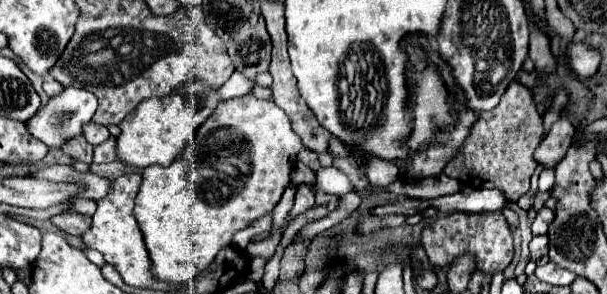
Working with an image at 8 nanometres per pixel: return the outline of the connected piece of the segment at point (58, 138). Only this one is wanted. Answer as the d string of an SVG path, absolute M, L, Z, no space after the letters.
M65 87L59 95L51 97L47 101L47 105L43 105L25 123L25 127L35 139L39 139L51 151L55 151L55 149L61 149L63 143L67 143L69 139L73 139L73 137L83 133L83 125L87 125L91 121L91 117L95 115L95 109L97 109L97 97L93 97L93 93L89 93L85 89L77 89L77 87Z

